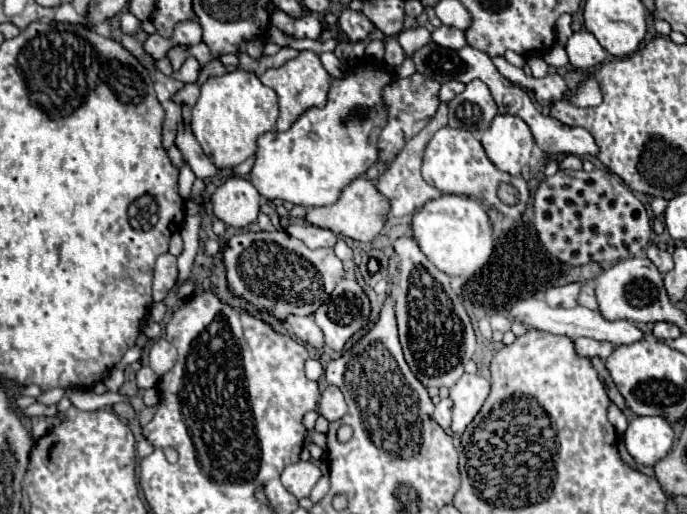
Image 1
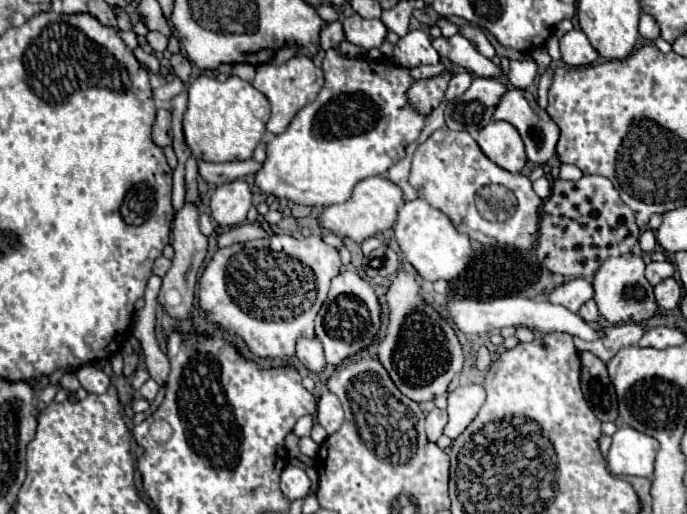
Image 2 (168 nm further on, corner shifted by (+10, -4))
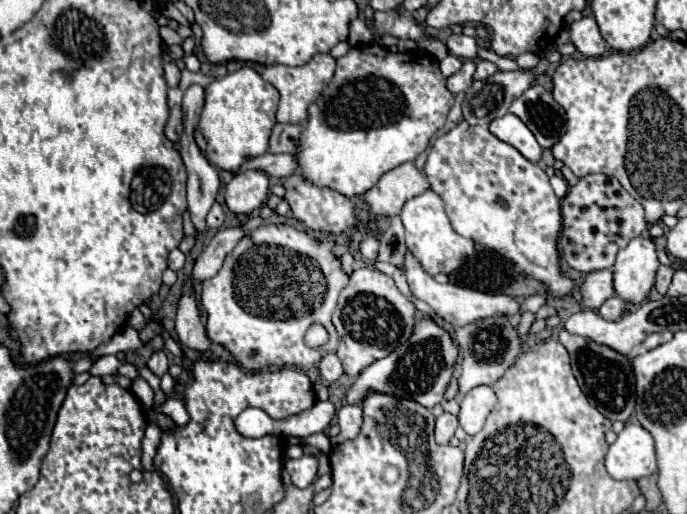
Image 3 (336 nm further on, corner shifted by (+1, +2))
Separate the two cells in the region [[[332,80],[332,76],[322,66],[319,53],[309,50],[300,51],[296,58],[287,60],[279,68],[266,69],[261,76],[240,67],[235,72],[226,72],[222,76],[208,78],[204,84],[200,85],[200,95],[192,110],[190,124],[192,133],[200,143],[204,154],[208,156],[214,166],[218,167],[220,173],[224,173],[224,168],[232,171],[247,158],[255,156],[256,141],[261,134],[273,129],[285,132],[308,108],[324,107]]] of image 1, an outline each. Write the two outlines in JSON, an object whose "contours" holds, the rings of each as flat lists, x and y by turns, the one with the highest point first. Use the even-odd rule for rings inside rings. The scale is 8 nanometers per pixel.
{"contours":[[[309,50,300,51,296,58,287,60,279,68,266,69,259,76,260,82,268,86,277,94,279,104,279,116,276,121,275,130,285,132,290,129,296,119,300,117,308,108,322,108,327,102,332,76,326,72,319,58,319,53]],[[240,67,235,72,208,78,200,85,200,95,192,110,190,125,204,154,220,173,224,173,224,168,232,171,247,158,255,156,258,137,275,129,278,116,276,92,264,86,254,72]]]}

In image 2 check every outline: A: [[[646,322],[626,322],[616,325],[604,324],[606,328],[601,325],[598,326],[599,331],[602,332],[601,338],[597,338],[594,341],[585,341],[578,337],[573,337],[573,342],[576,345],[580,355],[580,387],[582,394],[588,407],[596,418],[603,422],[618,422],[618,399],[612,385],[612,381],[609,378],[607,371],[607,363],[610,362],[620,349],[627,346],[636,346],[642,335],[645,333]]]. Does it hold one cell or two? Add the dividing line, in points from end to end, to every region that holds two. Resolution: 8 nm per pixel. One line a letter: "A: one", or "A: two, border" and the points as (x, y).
A: two, border (579, 353), (585, 350), (589, 351), (606, 363)

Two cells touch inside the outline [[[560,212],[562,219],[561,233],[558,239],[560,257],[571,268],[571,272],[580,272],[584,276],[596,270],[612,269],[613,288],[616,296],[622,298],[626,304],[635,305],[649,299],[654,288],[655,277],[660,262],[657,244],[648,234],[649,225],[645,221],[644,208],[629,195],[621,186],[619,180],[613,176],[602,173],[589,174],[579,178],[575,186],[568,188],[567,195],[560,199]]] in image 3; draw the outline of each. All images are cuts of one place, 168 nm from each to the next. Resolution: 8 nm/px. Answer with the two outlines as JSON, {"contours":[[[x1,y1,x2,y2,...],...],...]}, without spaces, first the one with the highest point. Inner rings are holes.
{"contours":[[[602,173,589,174,584,178,579,178,575,186,570,186,567,195,560,199,560,212,562,219,561,233,558,239,560,257,569,265,571,272,574,273,577,270,581,276,596,270,612,269,620,250,626,248,633,238,647,234,649,228,641,204,629,195,617,178]],[[648,234,633,238,617,254,612,267,616,296,635,305,649,299,660,262,657,244]]]}

